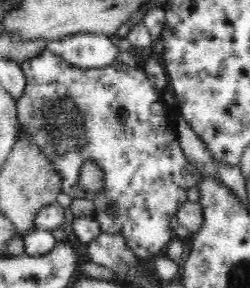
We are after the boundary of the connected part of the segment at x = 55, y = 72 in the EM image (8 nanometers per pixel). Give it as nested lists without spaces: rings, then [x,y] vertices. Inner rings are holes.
[[[43,49],[40,53],[33,55],[29,60],[23,61],[20,65],[25,73],[26,87],[23,94],[16,99],[19,128],[23,133],[27,133],[27,135],[35,141],[37,146],[41,147],[43,153],[47,155],[47,159],[49,159],[49,161],[53,163],[53,166],[55,166],[55,169],[57,169],[57,174],[62,176],[62,192],[69,195],[71,199],[85,199],[93,202],[95,205],[95,215],[93,219],[99,222],[101,231],[113,235],[124,235],[125,243],[127,243],[129,250],[133,251],[135,257],[148,261],[163,254],[167,248],[167,244],[171,242],[170,240],[176,237],[175,232],[170,229],[172,218],[177,215],[179,208],[188,201],[187,190],[198,186],[199,172],[195,166],[193,166],[193,163],[190,163],[186,159],[174,128],[172,128],[169,121],[167,121],[169,114],[167,113],[167,106],[163,101],[162,94],[155,88],[155,84],[149,80],[149,76],[147,76],[143,67],[131,67],[121,61],[117,61],[103,68],[82,69],[65,62],[59,55],[54,55],[49,52],[49,49]],[[84,160],[95,161],[97,165],[103,169],[104,188],[101,192],[83,191],[83,189],[79,187],[78,174]]]

